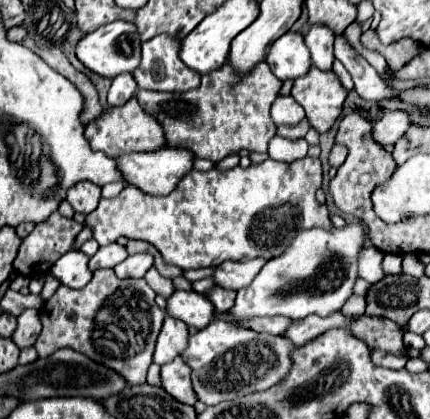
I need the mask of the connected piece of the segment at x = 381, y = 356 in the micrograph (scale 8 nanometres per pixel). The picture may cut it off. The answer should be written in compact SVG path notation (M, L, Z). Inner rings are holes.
M406 349L402 353L402 357L386 353L386 351L372 351L372 361L374 361L374 365L382 365L382 367L390 367L390 369L402 369L408 361L408 355L406 355Z

